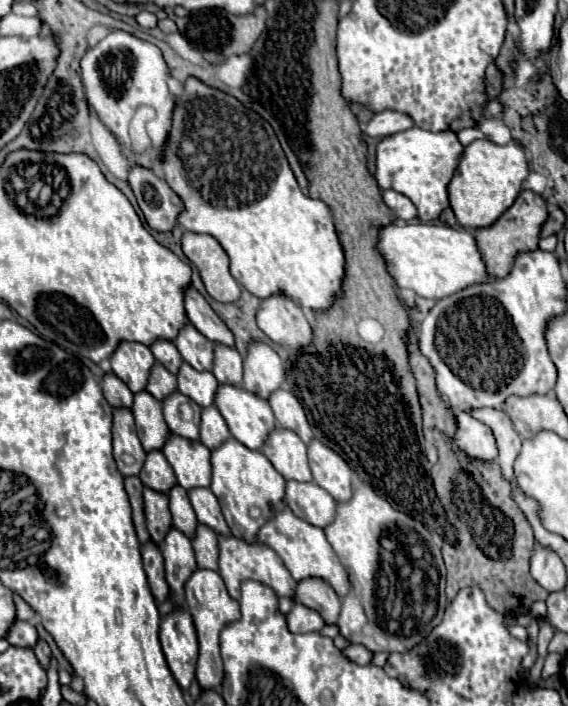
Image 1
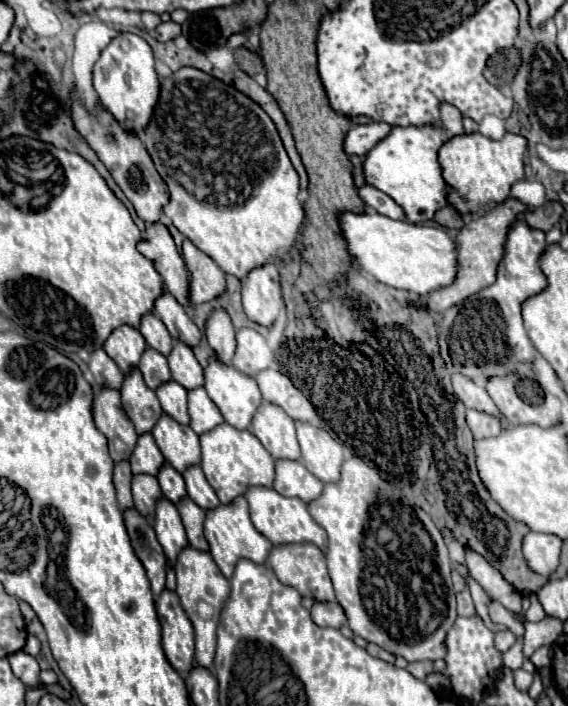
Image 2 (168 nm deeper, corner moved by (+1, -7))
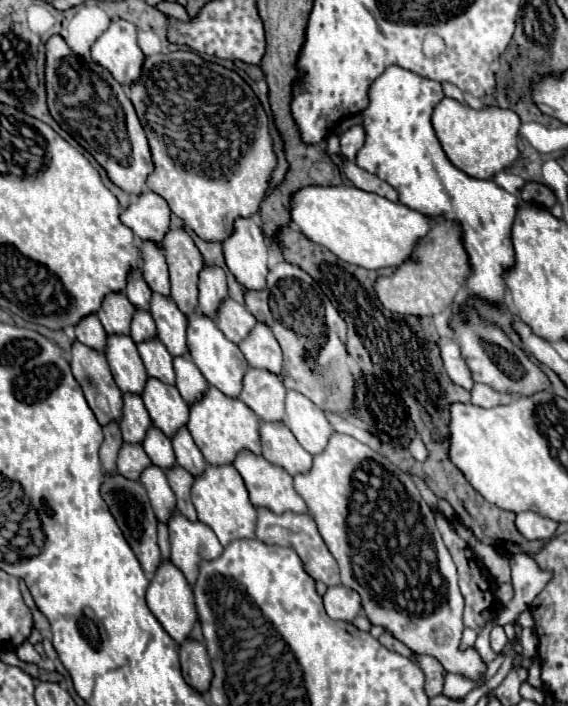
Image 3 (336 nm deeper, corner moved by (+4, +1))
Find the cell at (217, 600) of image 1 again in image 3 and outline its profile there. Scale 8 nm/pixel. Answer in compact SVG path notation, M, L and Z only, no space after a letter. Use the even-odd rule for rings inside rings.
M175 511L167 527L171 539L171 561L181 569L189 585L193 585L193 581L197 581L197 565L201 565L201 557L213 561L213 557L223 553L223 547L207 525L201 521L191 523L179 511Z

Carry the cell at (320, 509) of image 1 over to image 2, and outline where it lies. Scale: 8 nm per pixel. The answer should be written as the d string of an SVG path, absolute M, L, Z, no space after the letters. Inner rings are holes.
M276 459L274 489L286 497L300 497L304 503L316 499L322 493L324 483L314 477L302 461Z

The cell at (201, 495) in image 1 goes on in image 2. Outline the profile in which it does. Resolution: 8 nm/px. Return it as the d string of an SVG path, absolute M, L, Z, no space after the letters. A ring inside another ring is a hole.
M190 465L184 473L182 473L184 481L186 481L186 491L188 497L192 497L192 501L196 501L202 509L212 509L216 505L220 505L214 489L210 487L210 483L206 481L200 465Z

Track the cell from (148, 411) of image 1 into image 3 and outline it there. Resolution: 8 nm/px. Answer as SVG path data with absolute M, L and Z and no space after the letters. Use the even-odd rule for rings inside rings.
M109 335L105 357L109 361L113 379L121 393L143 395L145 381L149 379L145 365L137 353L137 345L131 337L125 335Z

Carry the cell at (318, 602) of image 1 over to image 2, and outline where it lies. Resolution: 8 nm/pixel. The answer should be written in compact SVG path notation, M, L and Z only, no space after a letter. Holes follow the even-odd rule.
M280 543L280 545L272 545L272 549L268 553L268 565L274 569L276 577L280 577L280 581L300 589L302 595L310 593L316 601L334 601L336 599L334 587L332 587L328 569L326 569L326 557L320 551L320 547L316 547L314 543Z

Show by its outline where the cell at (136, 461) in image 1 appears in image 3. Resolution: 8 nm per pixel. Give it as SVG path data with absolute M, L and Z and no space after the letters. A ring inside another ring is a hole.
M79 341L73 343L71 355L73 375L79 381L99 425L105 427L109 421L119 423L123 417L123 393L111 377L105 355L81 345Z

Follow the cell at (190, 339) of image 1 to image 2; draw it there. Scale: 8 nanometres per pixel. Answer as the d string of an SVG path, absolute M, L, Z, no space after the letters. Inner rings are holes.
M164 291L156 299L154 311L164 321L164 325L168 327L168 331L170 331L172 337L180 337L180 341L184 341L190 347L194 347L194 345L200 343L200 331L198 331L198 327L188 317L184 305L180 305L168 291Z

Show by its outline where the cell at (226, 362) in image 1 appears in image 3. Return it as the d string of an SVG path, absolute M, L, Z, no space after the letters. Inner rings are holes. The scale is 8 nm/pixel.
M205 267L199 275L199 309L205 317L217 319L217 305L227 297L225 273L219 267Z

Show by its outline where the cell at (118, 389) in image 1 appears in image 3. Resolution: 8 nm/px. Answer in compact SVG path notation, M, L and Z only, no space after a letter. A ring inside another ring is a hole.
M97 315L85 317L85 319L75 327L75 335L77 335L77 341L81 341L83 345L89 345L91 349L97 349L97 351L105 351L107 333L105 333L103 325L99 323Z

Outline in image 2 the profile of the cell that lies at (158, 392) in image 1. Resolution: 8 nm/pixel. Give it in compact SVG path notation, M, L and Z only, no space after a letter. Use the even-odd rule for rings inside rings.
M152 347L144 349L138 367L144 373L144 381L150 389L156 389L156 385L160 385L160 381L164 381L164 377L170 377L166 357Z

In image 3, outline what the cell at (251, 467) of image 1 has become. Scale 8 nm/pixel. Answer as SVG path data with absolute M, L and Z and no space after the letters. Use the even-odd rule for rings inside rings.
M209 387L207 395L189 407L189 423L187 429L201 449L205 461L209 465L229 465L233 457L241 453L241 449L249 449L249 453L261 453L261 433L257 415L239 399L229 399L215 387Z

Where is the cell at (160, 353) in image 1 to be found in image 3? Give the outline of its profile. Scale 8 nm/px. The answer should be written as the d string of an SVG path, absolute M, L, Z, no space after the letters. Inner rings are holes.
M133 271L129 281L127 281L127 289L125 289L125 295L129 297L131 305L135 309L149 309L149 297L153 295L149 285L141 279L141 273L139 271Z

